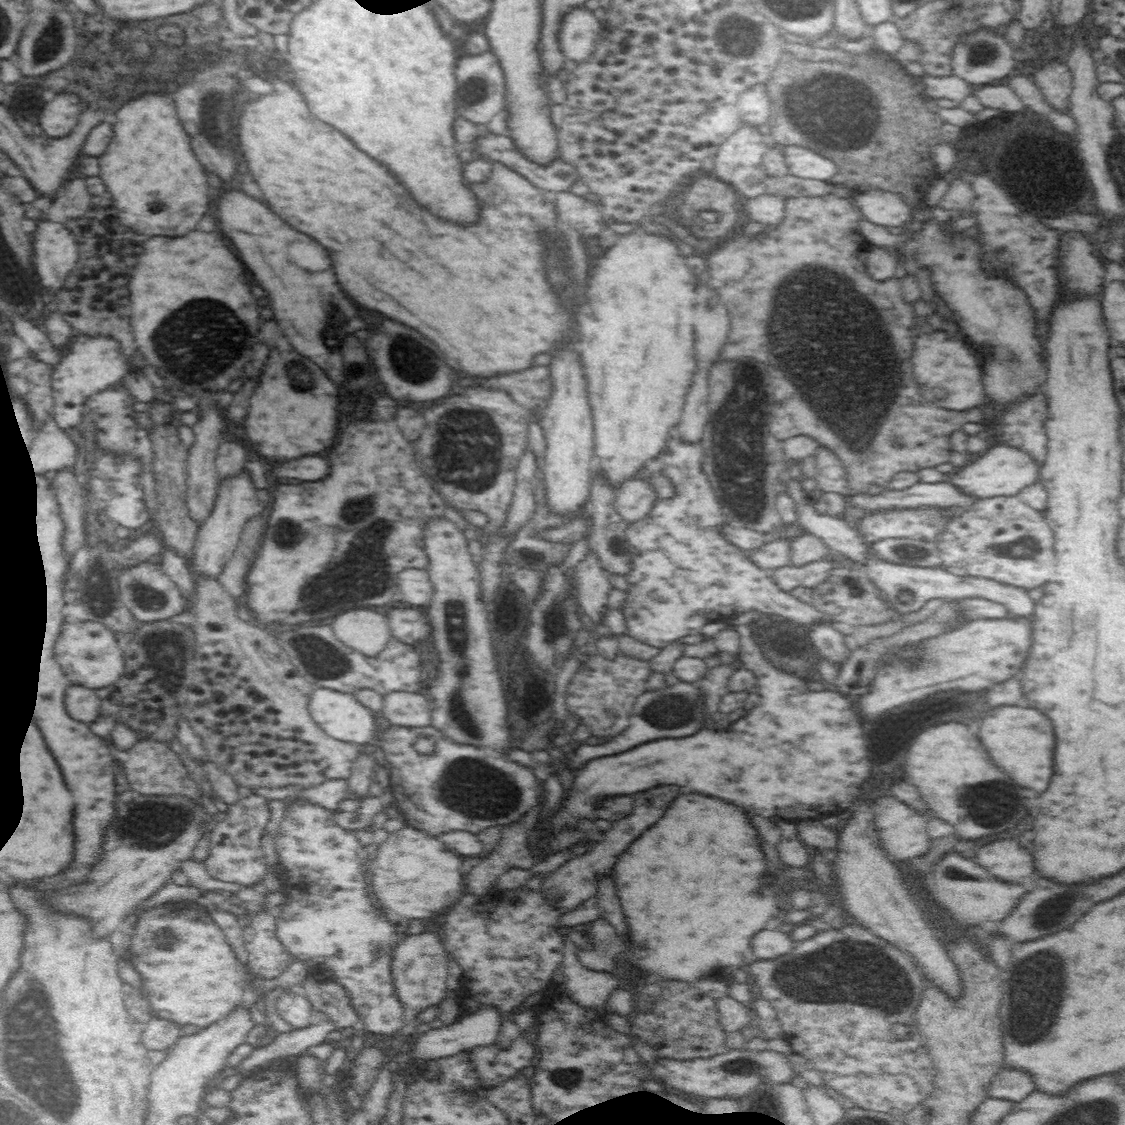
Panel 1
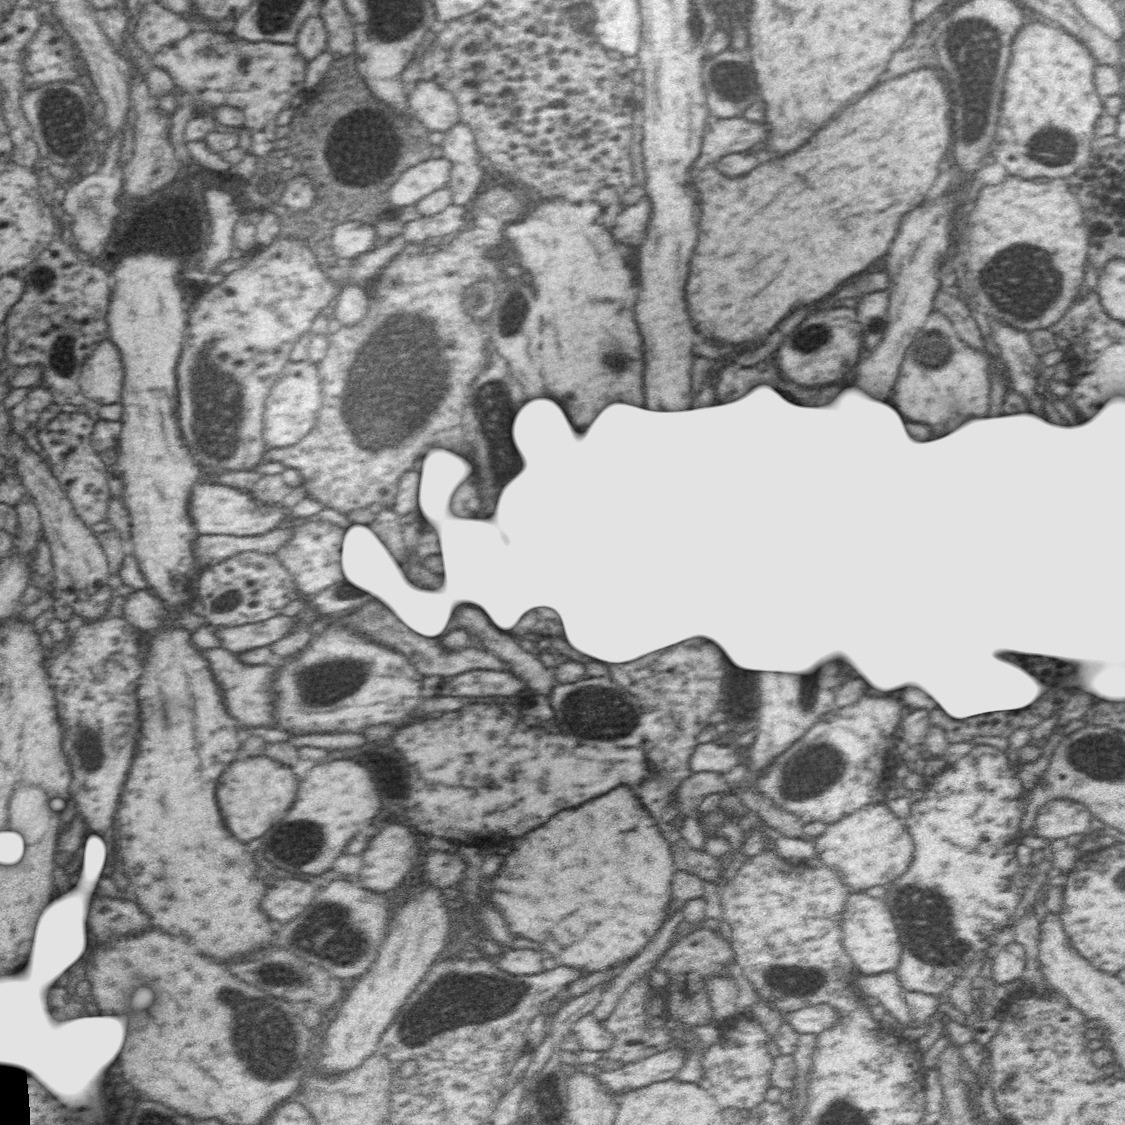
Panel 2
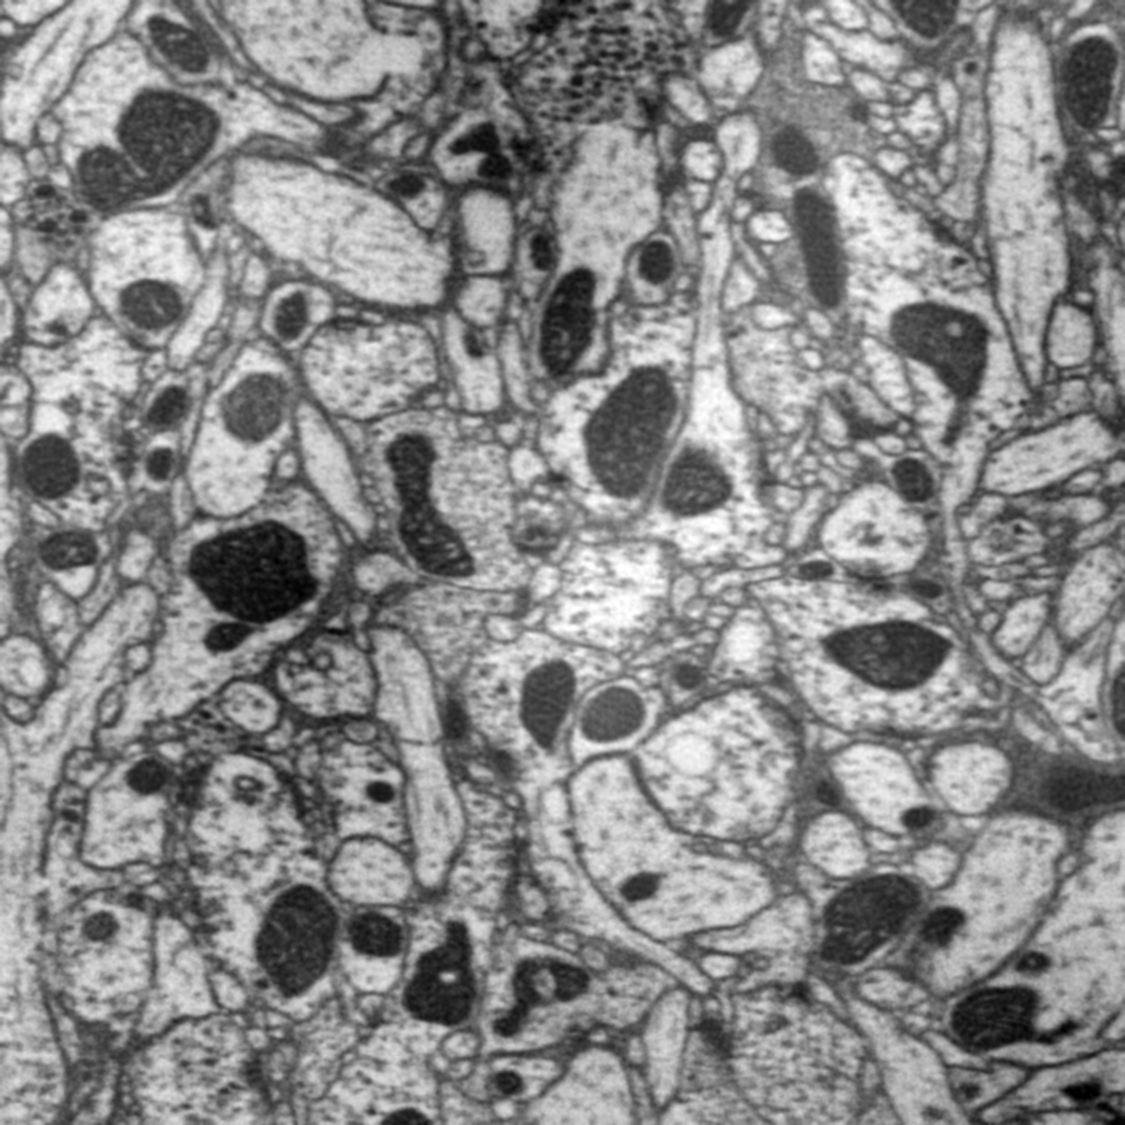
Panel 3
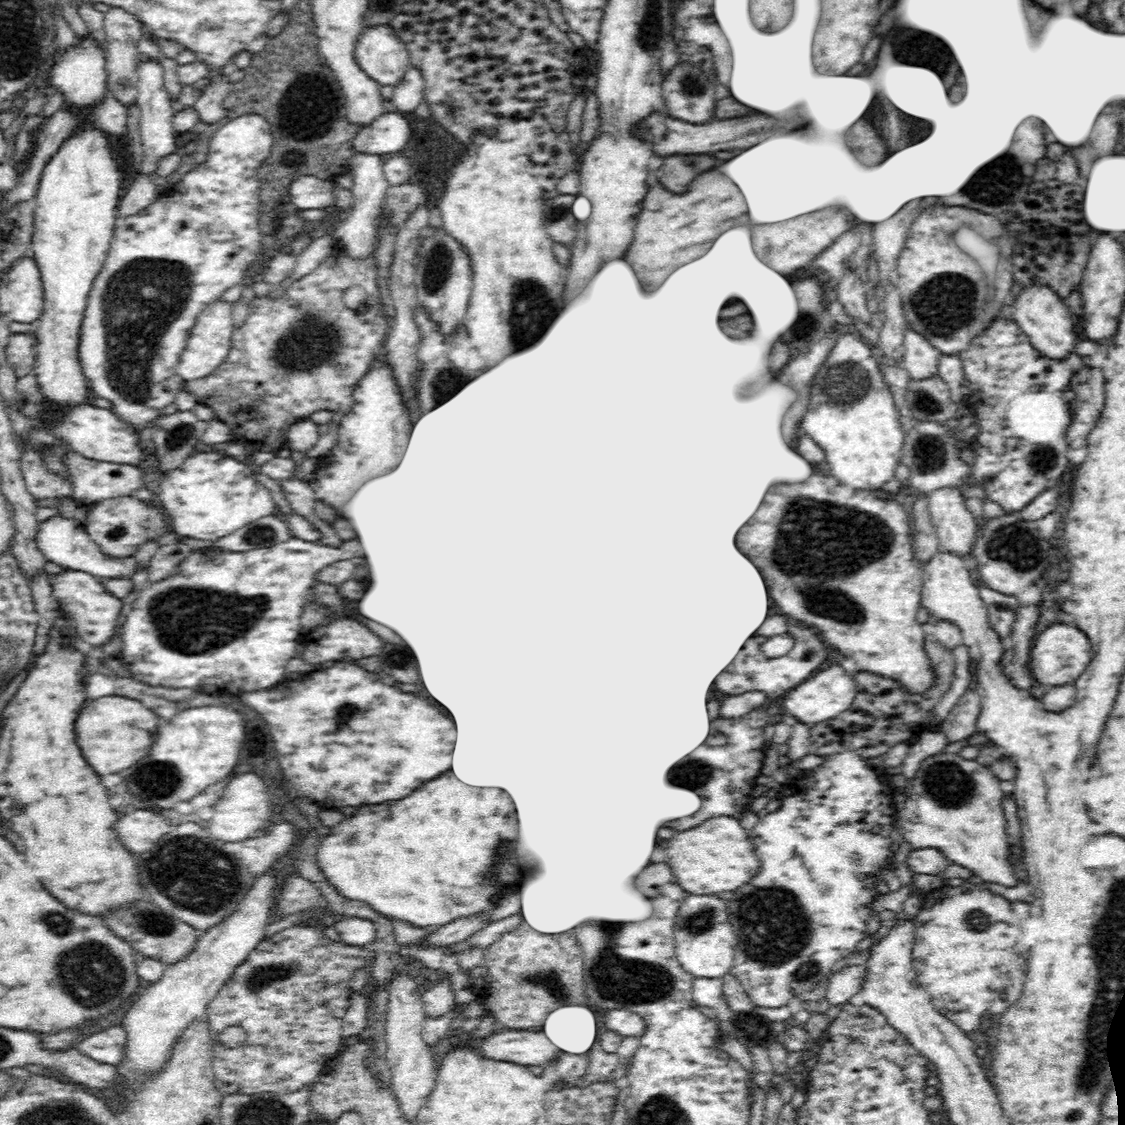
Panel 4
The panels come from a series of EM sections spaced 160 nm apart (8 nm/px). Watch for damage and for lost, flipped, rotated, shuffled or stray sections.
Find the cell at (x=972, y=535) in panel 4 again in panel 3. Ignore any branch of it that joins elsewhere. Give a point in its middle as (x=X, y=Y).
(x=140, y=550)

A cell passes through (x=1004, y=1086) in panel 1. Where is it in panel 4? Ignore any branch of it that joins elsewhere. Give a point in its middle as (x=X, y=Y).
(x=106, y=1046)

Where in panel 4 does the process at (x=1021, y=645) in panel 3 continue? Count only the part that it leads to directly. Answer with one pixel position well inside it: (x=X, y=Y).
(x=96, y=610)

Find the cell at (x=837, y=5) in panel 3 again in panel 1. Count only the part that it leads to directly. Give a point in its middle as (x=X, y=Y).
(x=874, y=6)

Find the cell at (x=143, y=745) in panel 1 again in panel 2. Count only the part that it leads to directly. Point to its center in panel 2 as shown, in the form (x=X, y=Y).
(x=1121, y=710)

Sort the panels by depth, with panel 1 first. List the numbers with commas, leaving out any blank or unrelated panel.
1, 2, 4, 3

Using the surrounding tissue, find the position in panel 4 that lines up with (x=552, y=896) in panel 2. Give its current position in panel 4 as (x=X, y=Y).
(x=411, y=865)

